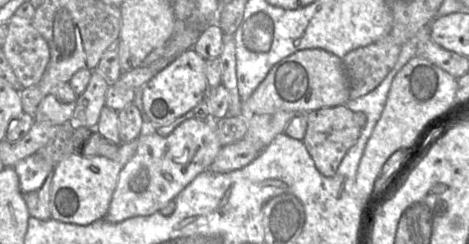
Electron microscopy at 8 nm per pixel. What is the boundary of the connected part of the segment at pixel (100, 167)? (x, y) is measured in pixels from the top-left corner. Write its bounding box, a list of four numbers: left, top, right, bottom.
[50,140,137,225]

